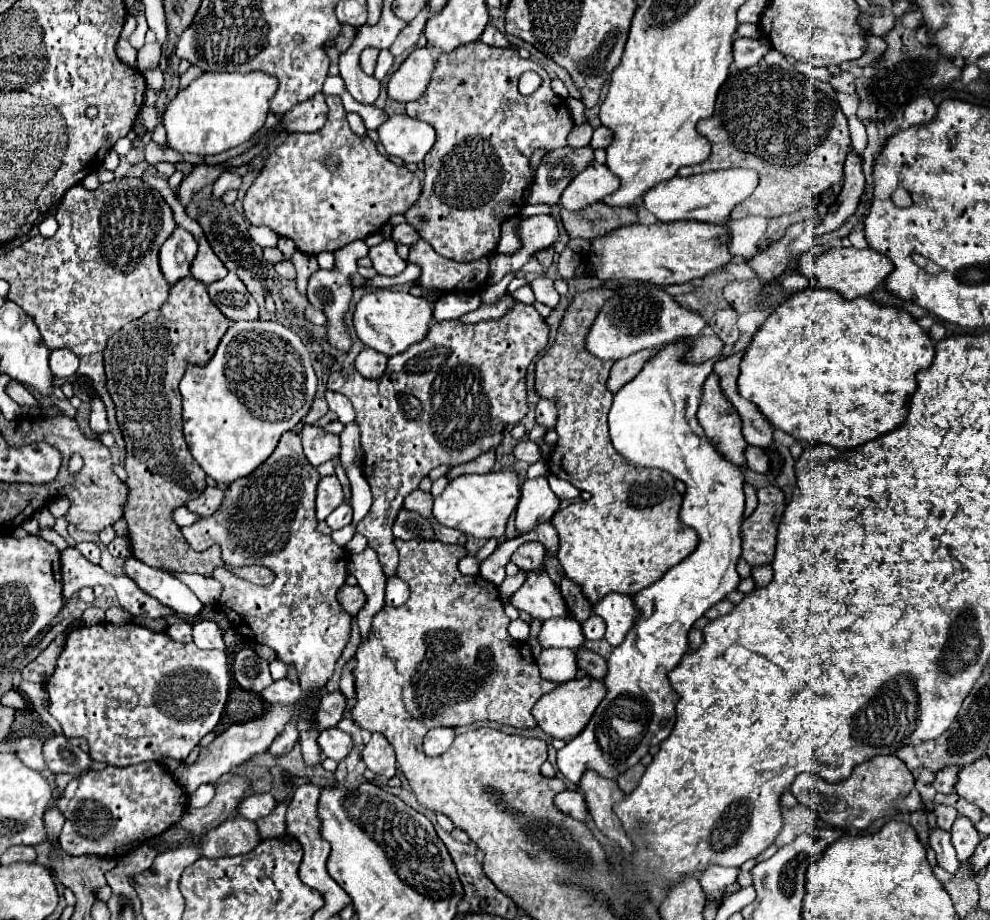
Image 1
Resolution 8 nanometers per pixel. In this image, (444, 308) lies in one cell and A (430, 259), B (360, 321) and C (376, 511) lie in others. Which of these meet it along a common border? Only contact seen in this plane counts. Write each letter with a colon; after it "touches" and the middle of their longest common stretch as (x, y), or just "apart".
A: touches (461, 289)
B: touches (433, 312)
C: touches (447, 320)

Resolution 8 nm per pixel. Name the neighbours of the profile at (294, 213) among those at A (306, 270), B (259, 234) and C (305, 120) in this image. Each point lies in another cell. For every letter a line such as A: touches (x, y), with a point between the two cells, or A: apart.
A: touches (306, 252)
B: touches (268, 227)
C: touches (321, 127)

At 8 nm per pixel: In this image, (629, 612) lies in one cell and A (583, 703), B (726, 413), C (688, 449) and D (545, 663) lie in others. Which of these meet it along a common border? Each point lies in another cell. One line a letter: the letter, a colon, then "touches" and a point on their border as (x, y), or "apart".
A: apart
B: apart
C: touches (632, 624)
D: apart

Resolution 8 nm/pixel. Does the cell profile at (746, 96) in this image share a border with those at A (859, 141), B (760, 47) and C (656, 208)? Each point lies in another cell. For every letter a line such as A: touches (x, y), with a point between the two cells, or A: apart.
A: touches (848, 133)
B: touches (746, 68)
C: touches (725, 169)

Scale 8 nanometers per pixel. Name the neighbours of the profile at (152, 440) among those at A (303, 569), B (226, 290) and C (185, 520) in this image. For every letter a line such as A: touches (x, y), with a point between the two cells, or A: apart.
A: touches (204, 550)
B: touches (216, 306)
C: touches (173, 516)

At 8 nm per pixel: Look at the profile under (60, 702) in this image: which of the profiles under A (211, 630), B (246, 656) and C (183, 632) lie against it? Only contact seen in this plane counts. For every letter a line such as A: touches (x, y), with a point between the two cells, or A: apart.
A: touches (208, 649)
B: touches (230, 670)
C: touches (177, 640)

